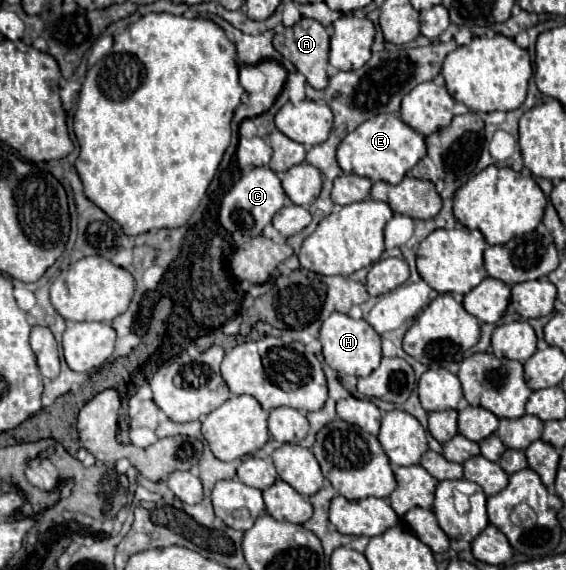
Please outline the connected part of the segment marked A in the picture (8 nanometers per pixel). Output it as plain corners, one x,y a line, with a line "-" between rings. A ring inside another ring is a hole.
304,17
296,25
276,33
272,43
284,59
294,63
314,89
324,89
328,85
326,67
330,37
318,21

